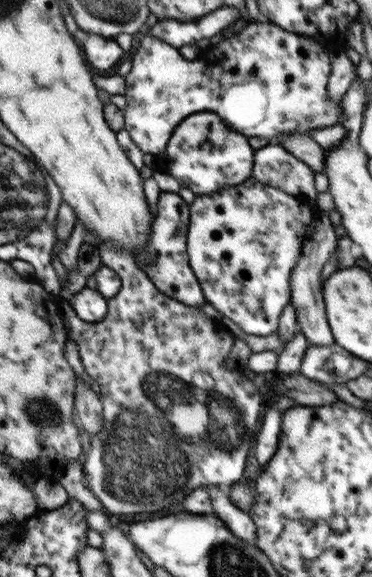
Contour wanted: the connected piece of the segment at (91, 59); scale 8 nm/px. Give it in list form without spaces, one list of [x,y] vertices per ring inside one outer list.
[[[86,32],[82,49],[86,62],[102,71],[108,70],[116,63],[122,63],[128,54],[116,43],[114,38],[106,38],[99,34]]]

